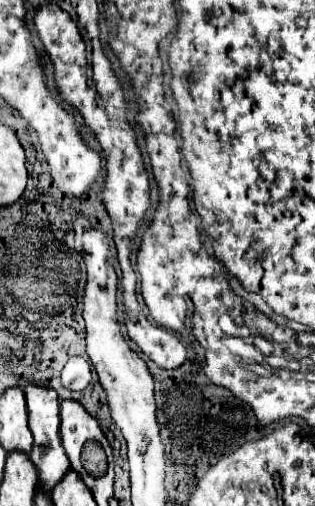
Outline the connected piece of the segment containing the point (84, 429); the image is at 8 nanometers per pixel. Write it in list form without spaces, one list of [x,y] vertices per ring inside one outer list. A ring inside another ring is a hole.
[[[63,400],[61,402],[61,444],[71,462],[71,468],[89,484],[91,474],[83,468],[79,460],[81,448],[87,440],[97,440],[107,452],[107,458],[111,456],[111,446],[103,430],[99,428],[99,422],[77,400]]]

